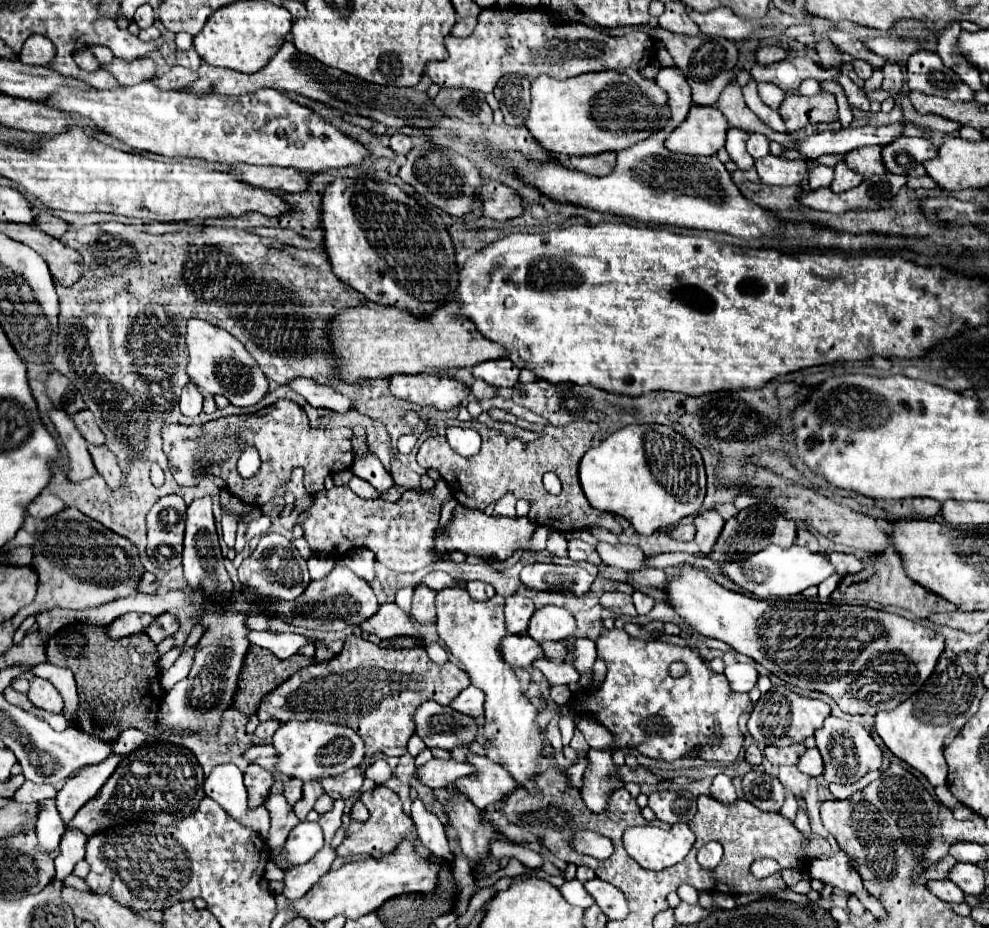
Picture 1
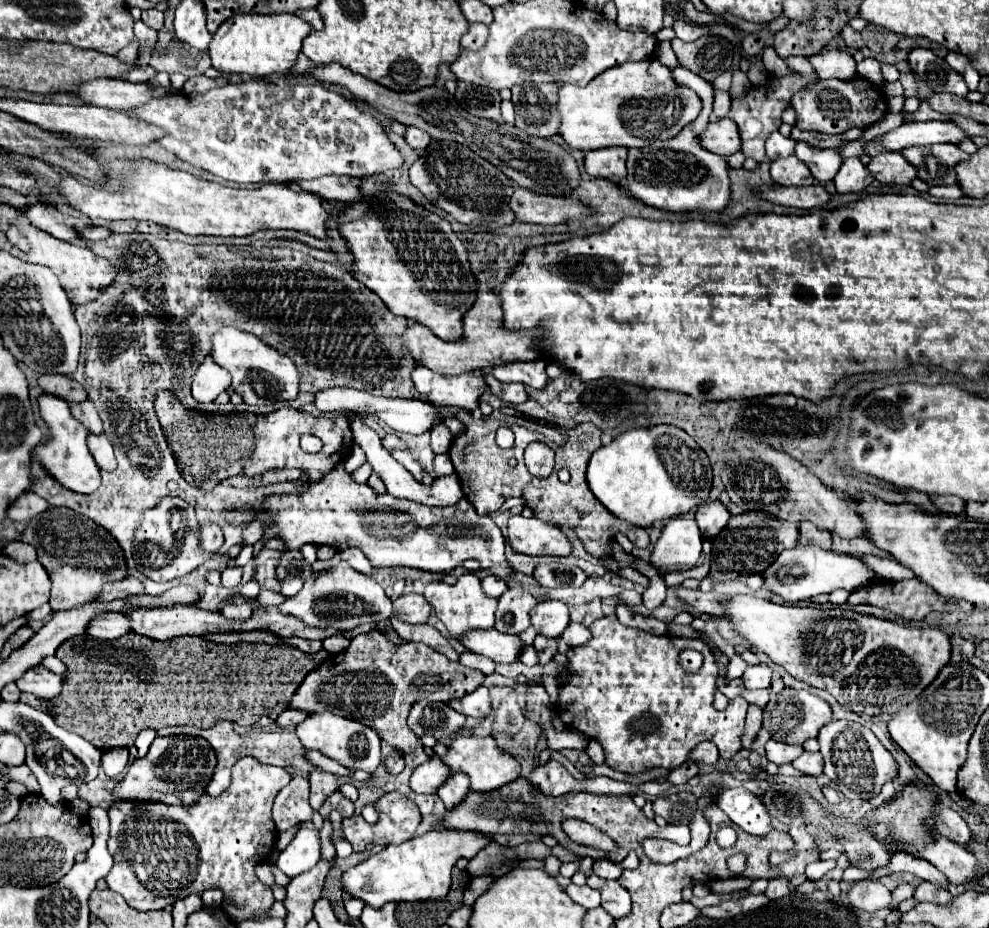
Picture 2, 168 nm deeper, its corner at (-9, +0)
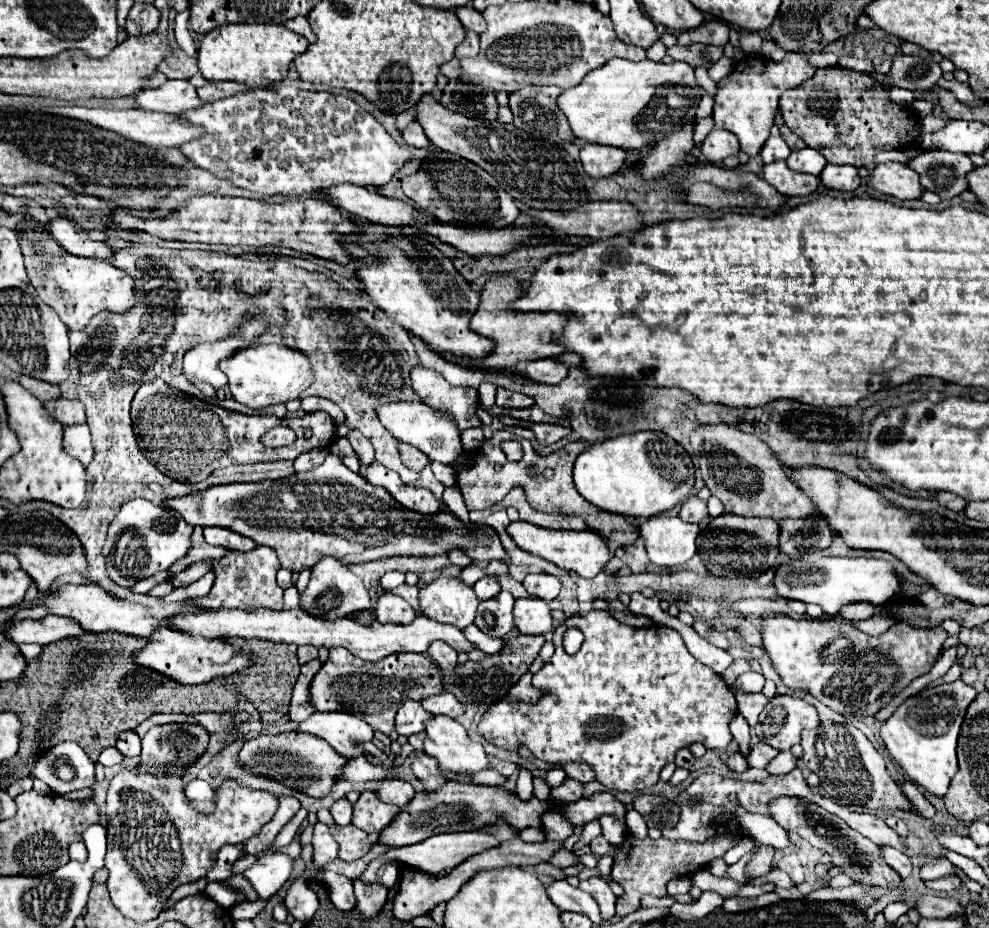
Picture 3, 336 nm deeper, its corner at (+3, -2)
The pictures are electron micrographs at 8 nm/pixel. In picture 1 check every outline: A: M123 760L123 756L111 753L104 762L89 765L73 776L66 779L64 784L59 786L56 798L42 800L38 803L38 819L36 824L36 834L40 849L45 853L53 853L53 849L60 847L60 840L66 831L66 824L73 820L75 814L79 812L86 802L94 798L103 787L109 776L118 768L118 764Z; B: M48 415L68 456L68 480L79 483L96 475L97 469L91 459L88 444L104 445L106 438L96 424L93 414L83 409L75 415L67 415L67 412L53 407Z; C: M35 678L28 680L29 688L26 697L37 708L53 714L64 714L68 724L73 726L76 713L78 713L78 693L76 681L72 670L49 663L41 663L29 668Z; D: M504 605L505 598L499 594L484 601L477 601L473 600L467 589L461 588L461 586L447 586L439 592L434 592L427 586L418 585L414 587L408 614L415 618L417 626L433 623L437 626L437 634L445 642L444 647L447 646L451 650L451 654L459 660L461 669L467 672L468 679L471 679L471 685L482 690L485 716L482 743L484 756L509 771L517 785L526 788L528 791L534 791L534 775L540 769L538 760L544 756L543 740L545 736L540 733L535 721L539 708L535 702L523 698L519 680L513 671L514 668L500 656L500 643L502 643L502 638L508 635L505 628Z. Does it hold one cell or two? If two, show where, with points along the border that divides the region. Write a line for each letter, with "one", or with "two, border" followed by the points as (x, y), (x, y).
A: two, border (55, 799), (56, 811), (65, 824)
B: two, border (72, 415), (72, 422), (88, 443)
C: two, border (35, 677), (43, 677), (59, 692), (63, 701), (62, 712)
D: two, border (437, 591), (434, 597), (434, 623)

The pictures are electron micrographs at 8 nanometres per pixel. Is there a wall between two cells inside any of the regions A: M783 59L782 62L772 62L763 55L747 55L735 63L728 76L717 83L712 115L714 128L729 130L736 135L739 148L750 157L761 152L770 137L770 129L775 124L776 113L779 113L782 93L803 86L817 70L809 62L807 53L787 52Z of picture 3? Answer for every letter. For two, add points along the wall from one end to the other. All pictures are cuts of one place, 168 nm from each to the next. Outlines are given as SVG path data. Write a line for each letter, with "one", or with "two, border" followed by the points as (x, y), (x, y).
A: one

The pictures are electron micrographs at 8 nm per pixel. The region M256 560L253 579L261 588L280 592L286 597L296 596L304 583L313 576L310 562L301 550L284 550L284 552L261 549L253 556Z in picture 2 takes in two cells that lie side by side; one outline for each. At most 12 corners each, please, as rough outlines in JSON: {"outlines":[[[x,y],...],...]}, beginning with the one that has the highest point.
{"outlines":[[[261,549],[253,579],[261,588],[279,592],[276,579],[280,551]],[[284,550],[276,567],[280,594],[296,596],[313,576],[301,550]]]}

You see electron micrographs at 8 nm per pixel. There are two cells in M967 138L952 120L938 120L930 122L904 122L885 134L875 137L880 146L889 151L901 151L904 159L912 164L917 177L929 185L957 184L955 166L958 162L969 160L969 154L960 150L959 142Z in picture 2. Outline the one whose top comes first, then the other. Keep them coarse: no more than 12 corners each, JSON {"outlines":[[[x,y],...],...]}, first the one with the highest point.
{"outlines":[[[952,120],[904,122],[875,137],[889,151],[959,144]],[[952,143],[901,151],[929,185],[957,184],[969,154]]]}

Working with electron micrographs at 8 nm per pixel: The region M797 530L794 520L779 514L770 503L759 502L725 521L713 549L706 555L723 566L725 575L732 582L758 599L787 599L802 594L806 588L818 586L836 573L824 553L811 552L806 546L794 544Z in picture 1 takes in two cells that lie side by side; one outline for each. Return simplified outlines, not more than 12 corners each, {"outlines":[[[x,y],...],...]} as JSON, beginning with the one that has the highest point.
{"outlines":[[[759,502],[725,521],[709,554],[724,565],[770,544],[789,548],[798,525]],[[770,544],[725,575],[760,600],[802,594],[835,574],[824,553]]]}

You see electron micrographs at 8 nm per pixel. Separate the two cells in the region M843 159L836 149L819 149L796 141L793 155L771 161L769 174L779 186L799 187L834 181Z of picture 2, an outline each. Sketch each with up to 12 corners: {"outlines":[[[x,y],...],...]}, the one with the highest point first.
{"outlines":[[[796,141],[793,155],[821,185],[834,181],[843,161],[836,149]],[[794,155],[771,161],[779,186],[817,183],[808,165]]]}

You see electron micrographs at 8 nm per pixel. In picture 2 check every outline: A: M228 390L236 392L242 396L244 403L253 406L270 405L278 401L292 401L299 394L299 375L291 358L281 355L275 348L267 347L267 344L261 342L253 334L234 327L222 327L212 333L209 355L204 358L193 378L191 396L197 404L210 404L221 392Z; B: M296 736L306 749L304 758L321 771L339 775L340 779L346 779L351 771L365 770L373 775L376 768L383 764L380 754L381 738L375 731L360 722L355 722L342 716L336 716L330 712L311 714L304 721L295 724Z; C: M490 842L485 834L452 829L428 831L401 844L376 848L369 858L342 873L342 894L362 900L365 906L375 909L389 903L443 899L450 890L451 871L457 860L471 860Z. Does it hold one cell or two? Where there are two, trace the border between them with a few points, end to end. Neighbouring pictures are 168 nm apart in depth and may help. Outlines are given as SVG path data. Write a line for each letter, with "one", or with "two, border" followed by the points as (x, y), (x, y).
A: two, border (209, 354), (228, 373), (230, 377), (229, 389)
B: two, border (306, 749), (317, 750), (350, 771)
C: one

